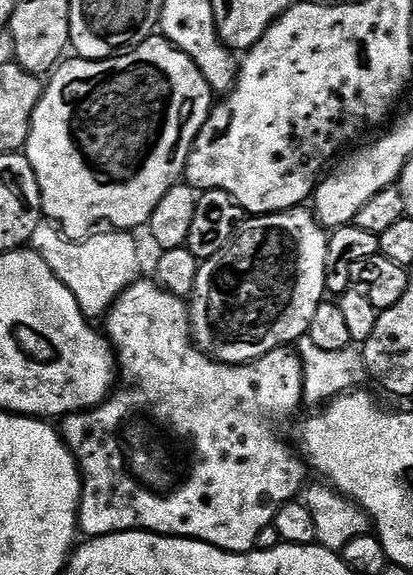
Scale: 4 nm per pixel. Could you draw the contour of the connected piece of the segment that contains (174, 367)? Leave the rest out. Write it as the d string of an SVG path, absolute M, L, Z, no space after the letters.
M150 277L139 278L131 287L124 289L122 296L106 312L105 323L104 334L114 349L121 382L123 379L130 388L111 394L106 402L93 411L67 415L61 420L61 437L70 446L70 451L78 461L78 469L82 472L82 500L78 506L79 532L86 537L97 537L114 535L117 531L151 531L157 535L173 535L175 539L199 539L221 551L231 551L237 555L255 550L256 537L260 537L262 530L273 524L280 508L299 498L307 482L305 479L308 471L303 460L295 452L294 456L289 445L278 436L278 423L292 418L297 413L298 406L303 406L304 403L304 369L297 350L278 347L253 363L217 363L194 343L194 336L190 333L190 309L187 300L183 296L168 293Z

